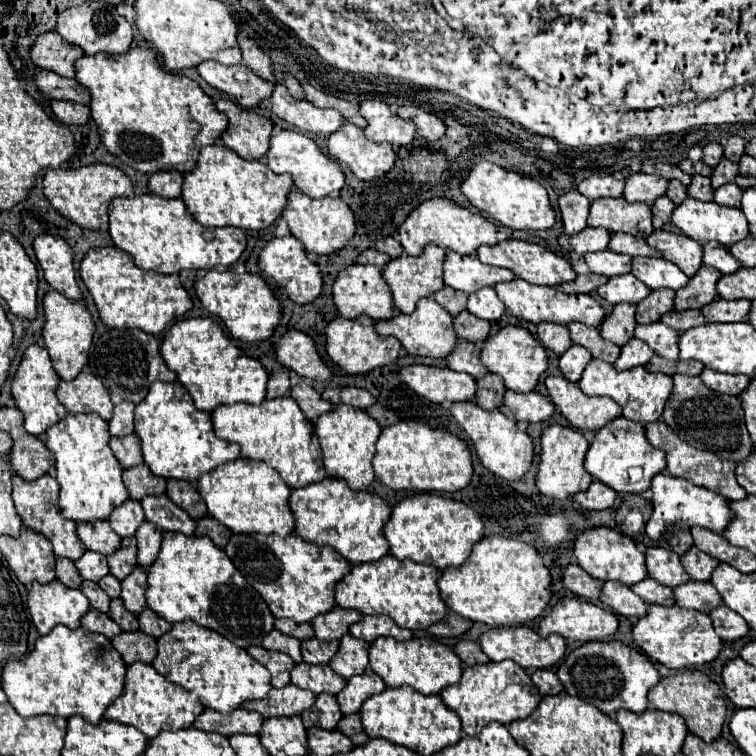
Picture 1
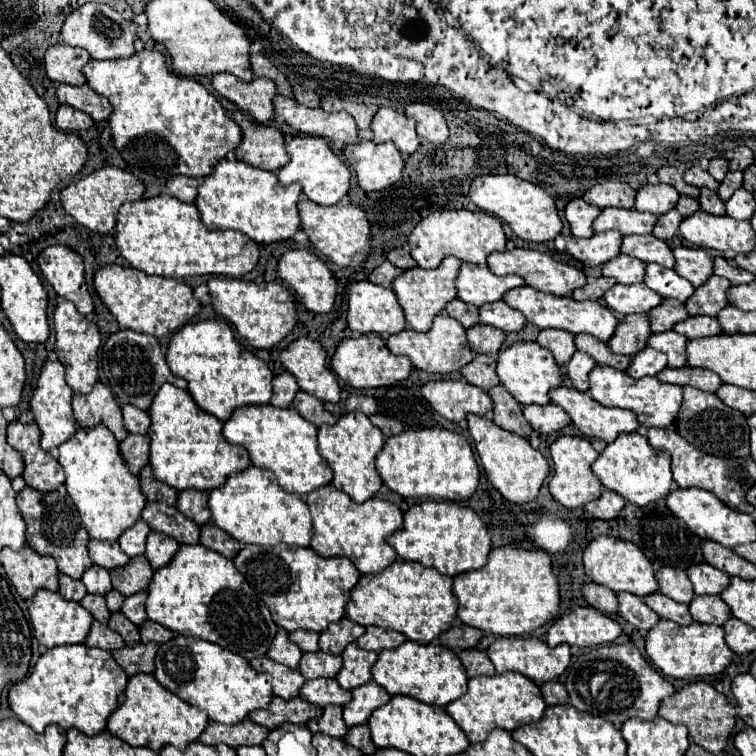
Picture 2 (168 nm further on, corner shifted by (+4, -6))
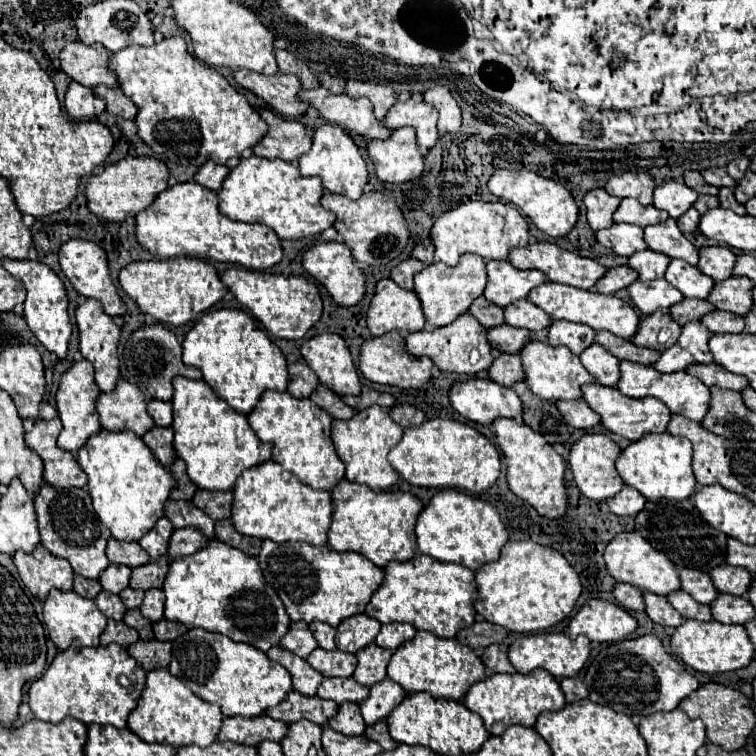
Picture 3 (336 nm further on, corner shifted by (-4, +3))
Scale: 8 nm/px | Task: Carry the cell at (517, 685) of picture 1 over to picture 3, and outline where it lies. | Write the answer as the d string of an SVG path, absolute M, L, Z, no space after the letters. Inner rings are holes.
M537 668L531 674L491 674L485 676L481 682L473 684L465 698L463 704L471 710L477 712L483 718L485 728L489 734L503 734L507 726L521 724L521 726L533 726L537 716L545 710L561 710L565 706L563 692L559 688L559 682L545 670Z

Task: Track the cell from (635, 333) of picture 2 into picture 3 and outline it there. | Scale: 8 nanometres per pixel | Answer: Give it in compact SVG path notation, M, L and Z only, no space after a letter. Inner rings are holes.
M657 310L649 316L645 316L641 322L639 322L639 328L637 328L637 334L631 338L637 346L643 346L643 348L653 348L653 350L667 350L669 346L673 346L677 342L681 334L681 326L677 322L673 322L673 318L663 312L663 310Z

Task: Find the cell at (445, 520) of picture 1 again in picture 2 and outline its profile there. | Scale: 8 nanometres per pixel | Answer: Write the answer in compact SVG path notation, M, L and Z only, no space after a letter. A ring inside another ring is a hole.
M449 501L415 503L405 513L403 529L395 531L389 537L389 543L395 547L401 559L417 561L451 577L469 569L481 569L487 563L487 555L491 551L491 537L477 513L469 507Z

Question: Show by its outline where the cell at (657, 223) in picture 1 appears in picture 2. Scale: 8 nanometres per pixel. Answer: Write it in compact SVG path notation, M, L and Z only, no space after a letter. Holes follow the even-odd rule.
M673 209L673 211L669 211L669 215L663 215L657 219L657 227L653 229L653 235L663 241L669 241L679 231L681 221L683 221L683 215L677 209Z

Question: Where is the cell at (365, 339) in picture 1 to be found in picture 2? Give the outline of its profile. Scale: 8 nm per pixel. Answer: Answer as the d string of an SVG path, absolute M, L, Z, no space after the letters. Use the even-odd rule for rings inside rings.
M361 335L343 339L335 351L335 357L331 361L331 369L351 387L357 389L371 389L371 387L391 387L397 381L403 381L411 375L411 361L403 355L393 355L385 341L379 335Z

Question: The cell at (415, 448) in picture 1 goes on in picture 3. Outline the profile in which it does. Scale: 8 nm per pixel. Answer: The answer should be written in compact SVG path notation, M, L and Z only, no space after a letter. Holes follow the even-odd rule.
M443 418L405 430L399 444L391 448L389 462L413 486L457 488L471 494L491 488L501 470L499 452L481 432L465 422Z

